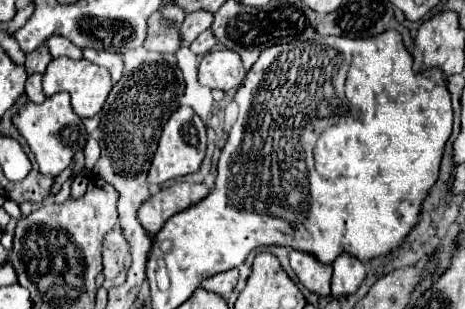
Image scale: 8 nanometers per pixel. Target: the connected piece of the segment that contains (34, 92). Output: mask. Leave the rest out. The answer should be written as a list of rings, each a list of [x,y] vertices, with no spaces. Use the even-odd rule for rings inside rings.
[[[29,75],[29,77],[27,77],[25,93],[27,93],[29,101],[33,101],[33,103],[41,103],[41,101],[45,99],[43,89],[41,89],[41,75]]]

